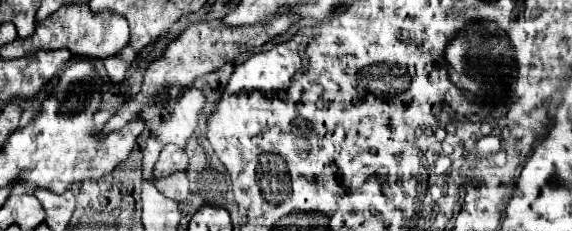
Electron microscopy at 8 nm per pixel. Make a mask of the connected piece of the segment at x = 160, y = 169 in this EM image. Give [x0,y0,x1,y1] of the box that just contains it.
[153,145,189,179]

